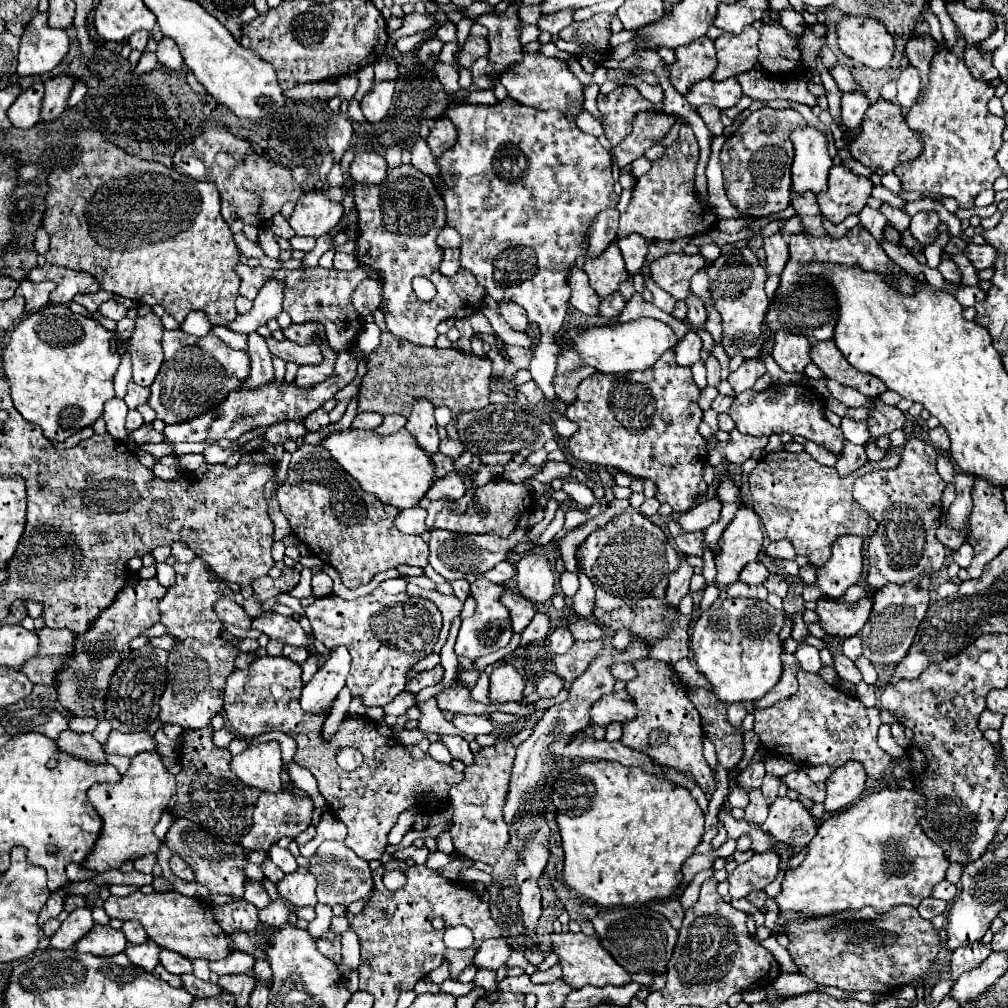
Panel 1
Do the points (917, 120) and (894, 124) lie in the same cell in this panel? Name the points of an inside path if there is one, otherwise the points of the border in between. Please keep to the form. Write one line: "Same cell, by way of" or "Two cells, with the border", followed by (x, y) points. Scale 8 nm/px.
Two cells, with the border (893, 172), (898, 164), (917, 158), (923, 148), (921, 136), (917, 135), (917, 132), (910, 130), (904, 111)

